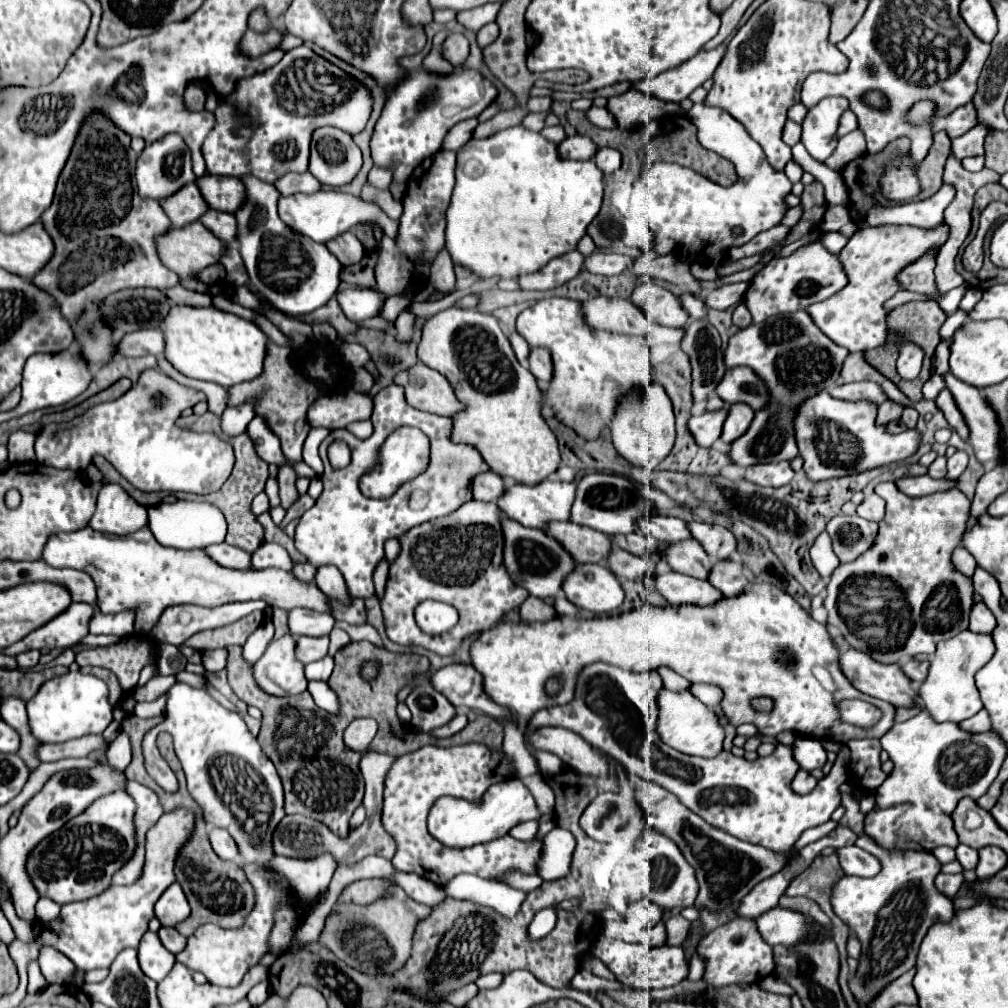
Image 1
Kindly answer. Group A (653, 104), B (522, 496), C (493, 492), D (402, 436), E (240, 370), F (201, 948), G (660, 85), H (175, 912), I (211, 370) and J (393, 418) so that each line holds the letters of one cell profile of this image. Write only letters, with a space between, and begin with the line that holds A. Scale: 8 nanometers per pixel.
A
B
C
D
E I
F
G
H
J

